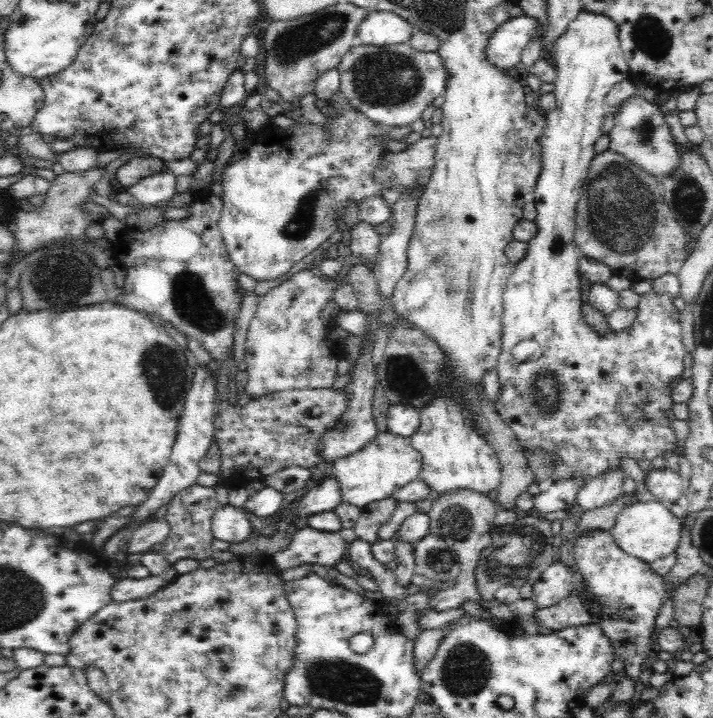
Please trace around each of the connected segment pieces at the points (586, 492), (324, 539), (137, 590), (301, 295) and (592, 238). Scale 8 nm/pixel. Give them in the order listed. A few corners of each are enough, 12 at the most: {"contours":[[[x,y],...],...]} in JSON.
{"contours":[[[621,468],[606,470],[587,482],[576,502],[600,508],[623,492]],[[307,525],[271,557],[284,572],[335,566],[346,551],[340,532]],[[173,567],[160,577],[124,578],[110,588],[112,603],[148,598],[178,577]],[[303,269],[258,298],[251,398],[330,388],[341,345],[318,313],[338,280]],[[596,153],[578,253],[632,282],[677,274],[693,238],[659,179]]]}

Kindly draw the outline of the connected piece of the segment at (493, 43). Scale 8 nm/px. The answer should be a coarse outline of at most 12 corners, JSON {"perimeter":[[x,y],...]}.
{"perimeter":[[510,18],[490,38],[486,57],[502,70],[542,36],[538,19]]}

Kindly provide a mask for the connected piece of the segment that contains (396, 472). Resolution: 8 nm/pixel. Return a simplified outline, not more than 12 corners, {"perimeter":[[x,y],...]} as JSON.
{"perimeter":[[376,433],[333,465],[342,502],[359,509],[416,481],[410,437]]}

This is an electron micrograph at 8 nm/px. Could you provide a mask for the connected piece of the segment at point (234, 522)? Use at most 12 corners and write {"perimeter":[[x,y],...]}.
{"perimeter":[[219,508],[216,540],[246,542],[255,534],[244,508]]}

